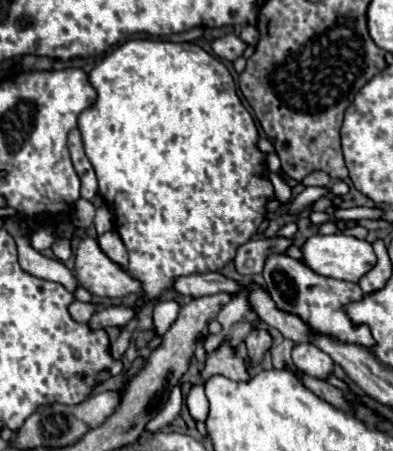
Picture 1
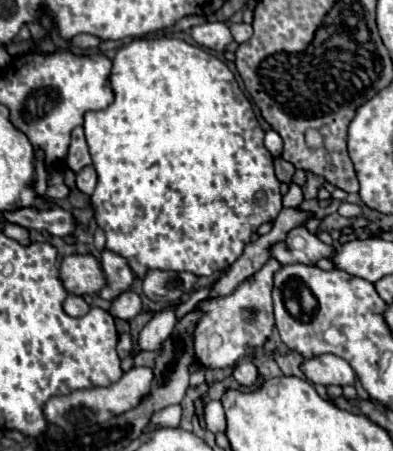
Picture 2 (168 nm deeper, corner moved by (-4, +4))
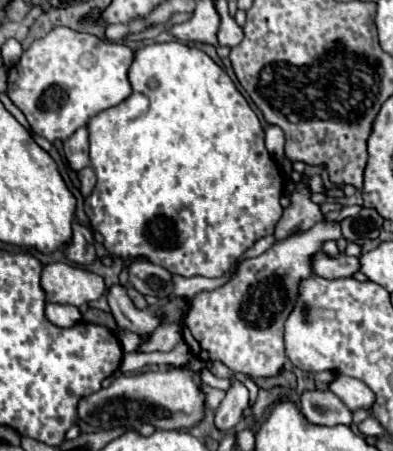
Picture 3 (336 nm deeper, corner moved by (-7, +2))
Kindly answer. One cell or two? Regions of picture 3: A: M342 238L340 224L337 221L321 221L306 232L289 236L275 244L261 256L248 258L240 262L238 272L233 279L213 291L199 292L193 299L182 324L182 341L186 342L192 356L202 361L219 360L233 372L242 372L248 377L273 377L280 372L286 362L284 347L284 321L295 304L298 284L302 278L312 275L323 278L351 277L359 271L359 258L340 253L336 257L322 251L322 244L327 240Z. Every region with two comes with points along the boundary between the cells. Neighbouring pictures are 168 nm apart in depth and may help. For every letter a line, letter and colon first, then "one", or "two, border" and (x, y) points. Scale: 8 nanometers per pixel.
A: two, border (321, 249), (310, 258), (310, 268), (313, 274)

